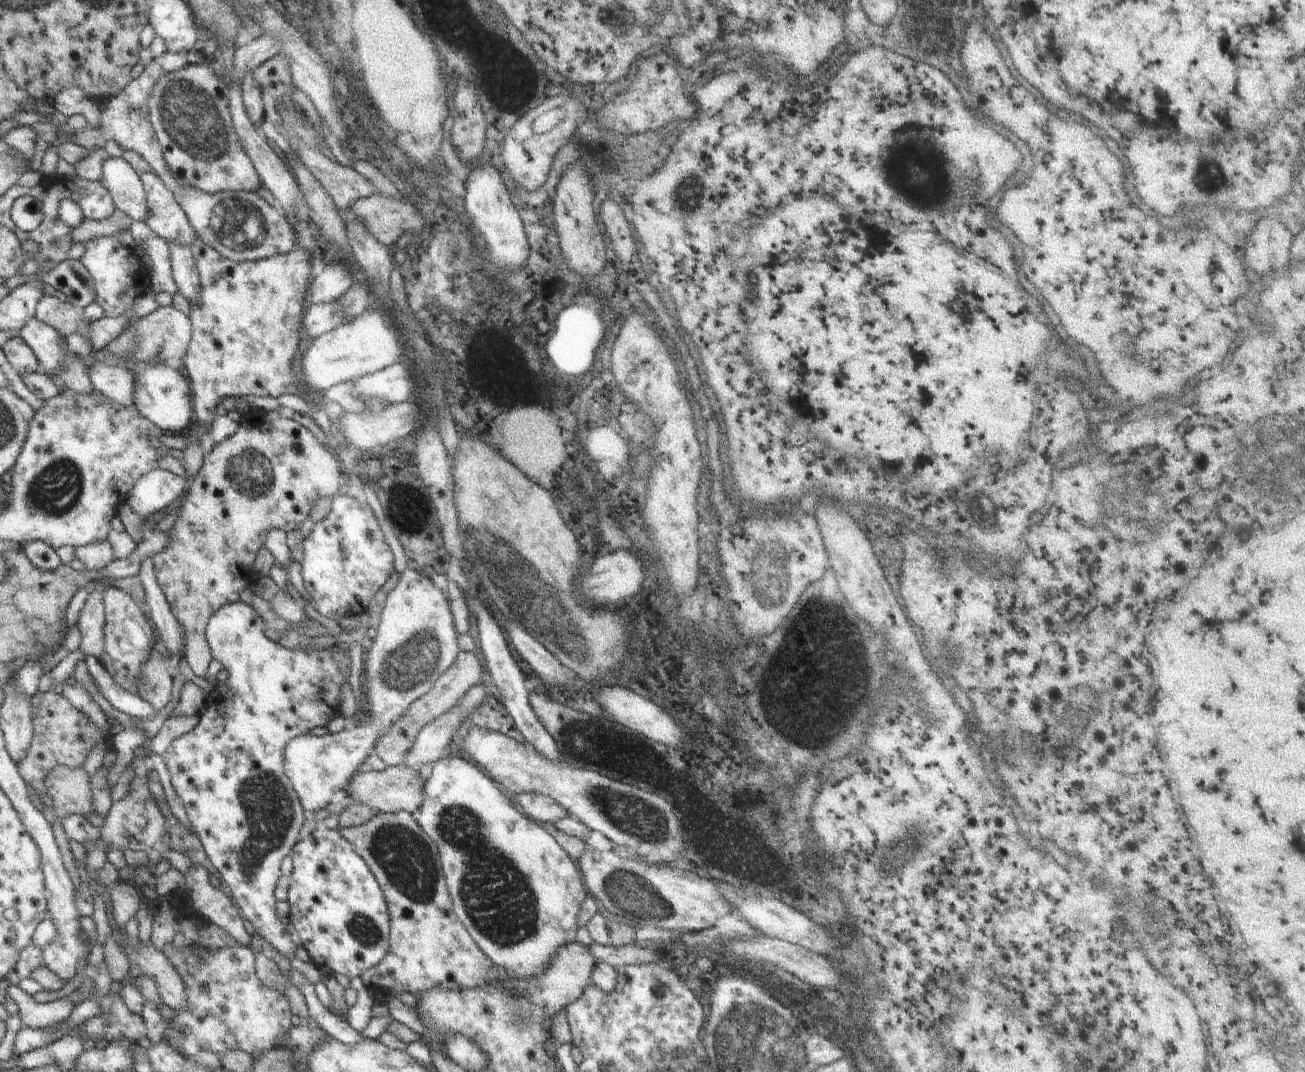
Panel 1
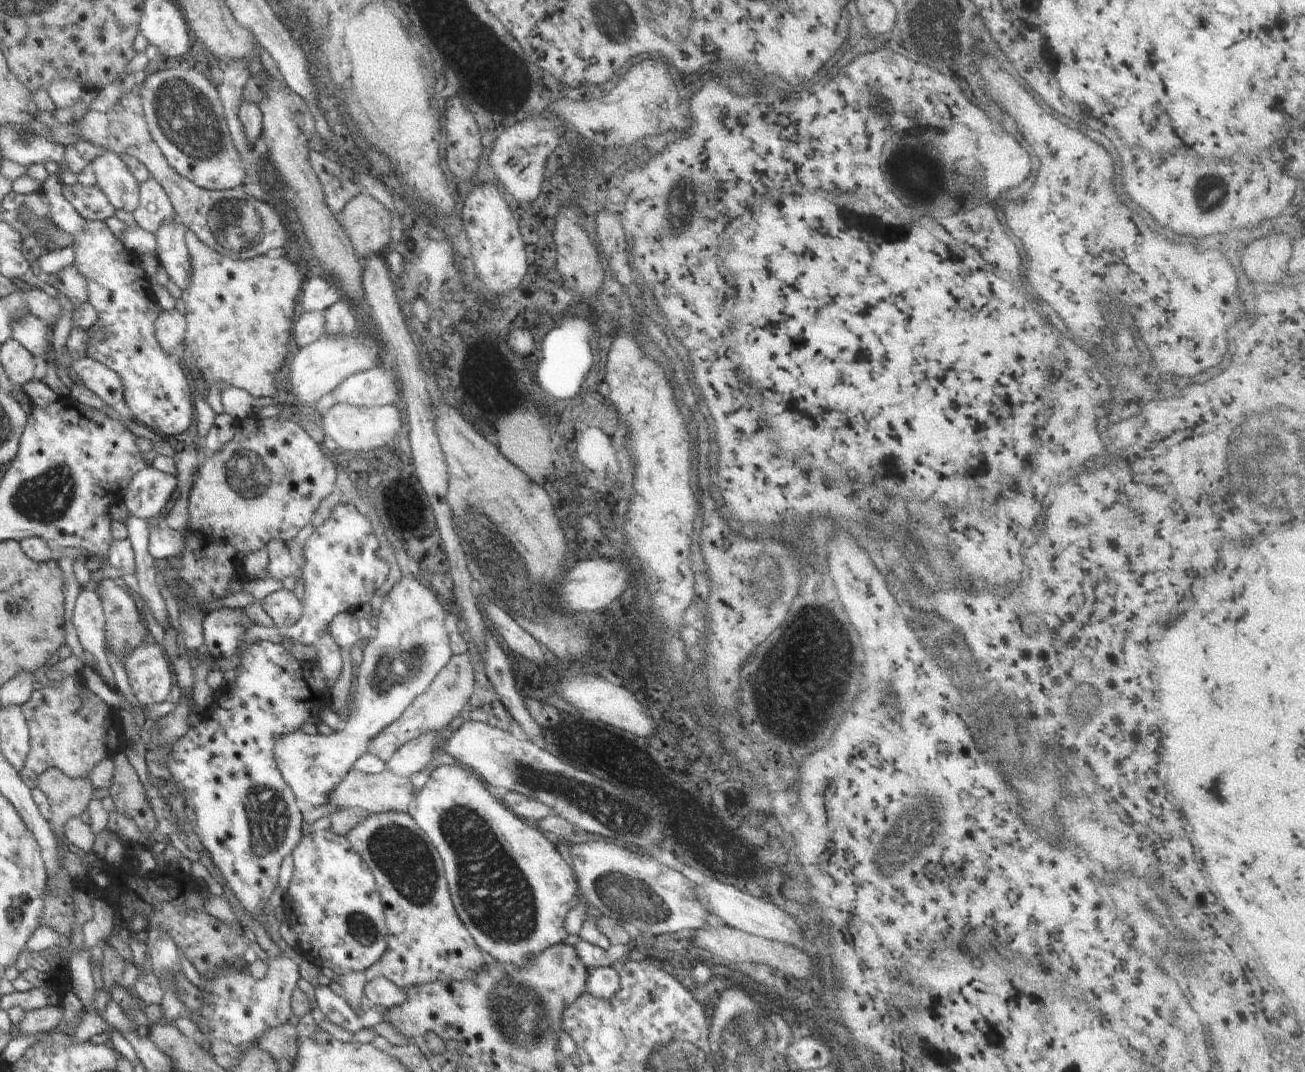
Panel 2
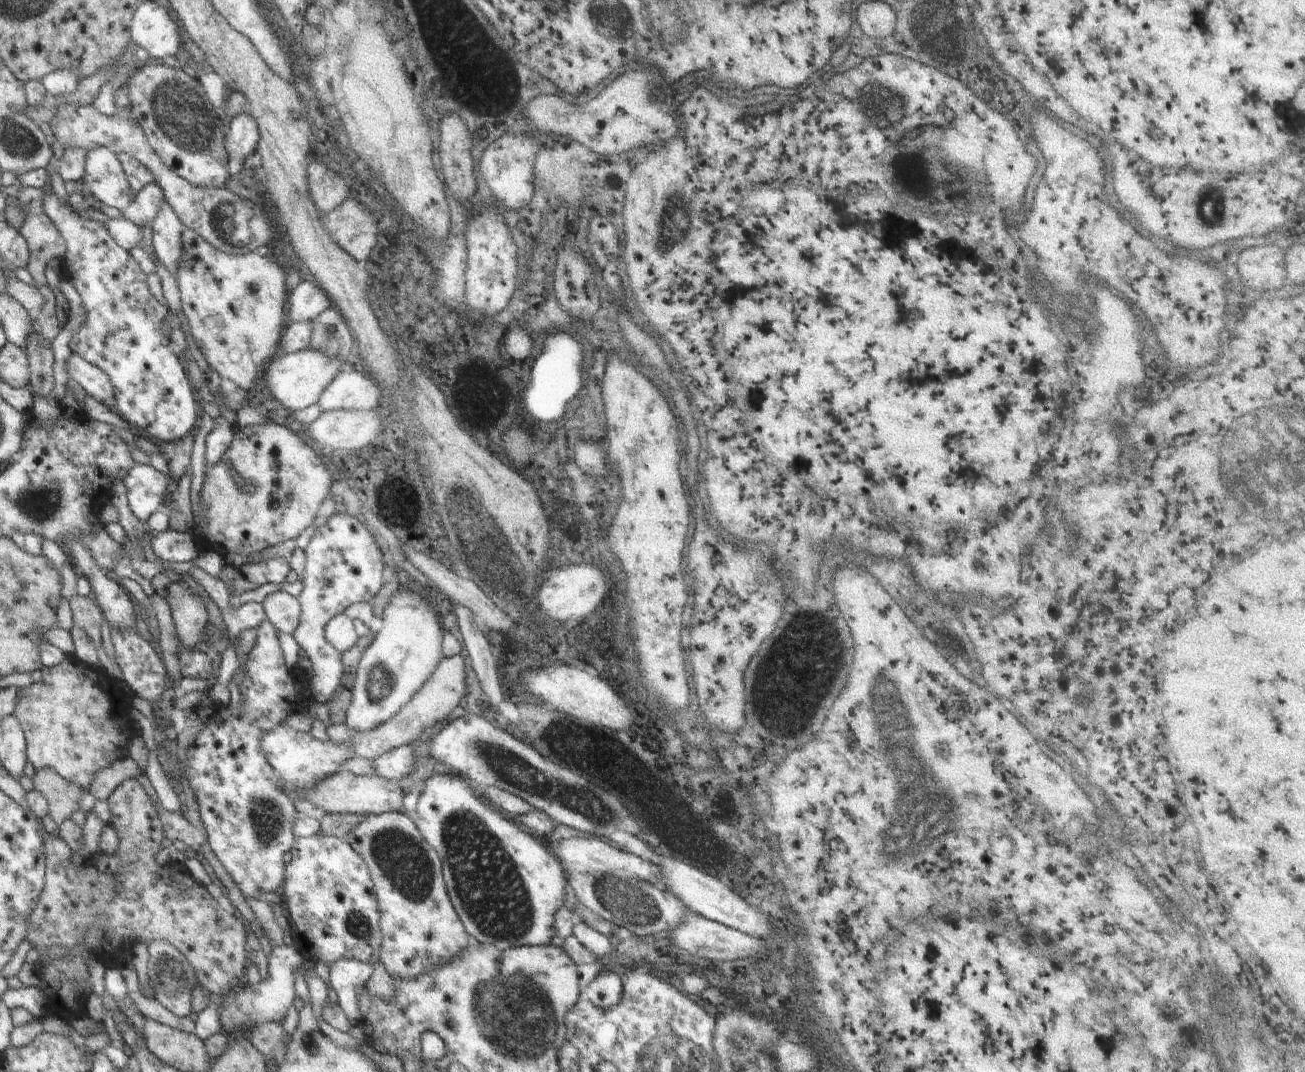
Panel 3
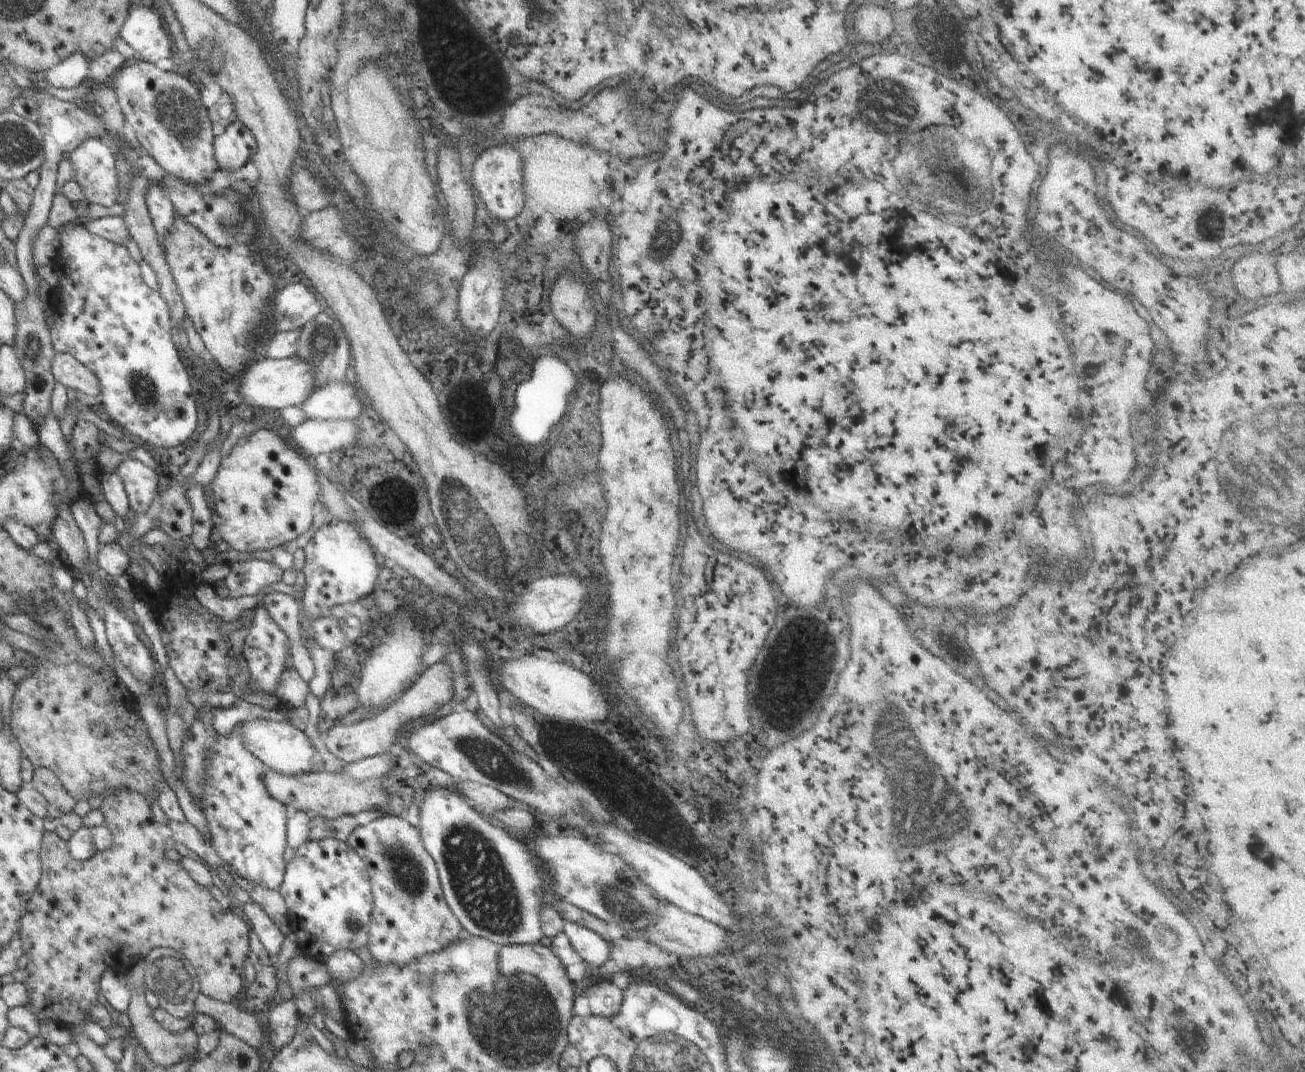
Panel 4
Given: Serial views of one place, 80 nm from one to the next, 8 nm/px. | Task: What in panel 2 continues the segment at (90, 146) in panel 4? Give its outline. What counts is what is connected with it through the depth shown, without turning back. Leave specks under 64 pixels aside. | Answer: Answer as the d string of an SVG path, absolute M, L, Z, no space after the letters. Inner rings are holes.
M112 151L96 157L93 169L98 188L116 210L134 212L140 204L140 183L126 163Z

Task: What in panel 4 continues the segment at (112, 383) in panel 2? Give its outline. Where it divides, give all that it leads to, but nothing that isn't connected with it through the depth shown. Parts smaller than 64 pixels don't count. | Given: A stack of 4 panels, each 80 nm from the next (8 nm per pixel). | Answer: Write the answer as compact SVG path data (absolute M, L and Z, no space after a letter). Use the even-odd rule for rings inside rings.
M56 353L52 361L51 371L56 381L66 386L71 394L84 392L88 396L99 396L101 386L98 377L74 355Z

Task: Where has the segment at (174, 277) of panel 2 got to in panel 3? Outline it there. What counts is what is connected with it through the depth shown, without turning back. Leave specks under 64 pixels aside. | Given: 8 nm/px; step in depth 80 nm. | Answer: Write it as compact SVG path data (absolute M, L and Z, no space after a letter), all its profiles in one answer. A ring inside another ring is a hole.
M165 200L151 224L154 252L166 270L177 276L179 260L183 253L182 233L186 228Z

